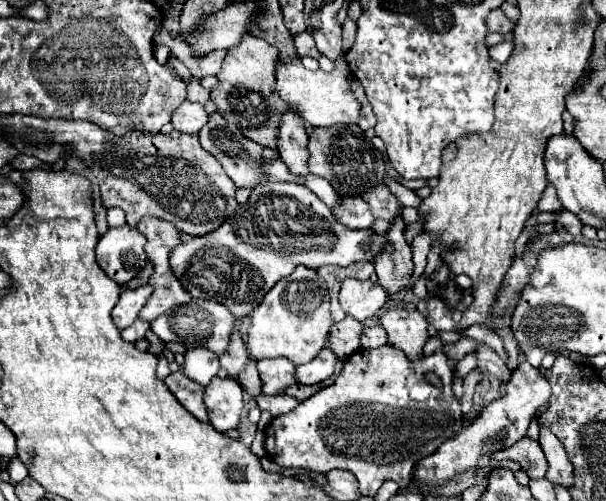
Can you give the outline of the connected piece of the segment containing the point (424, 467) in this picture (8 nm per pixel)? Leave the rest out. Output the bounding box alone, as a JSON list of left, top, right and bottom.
[414,361,550,485]

